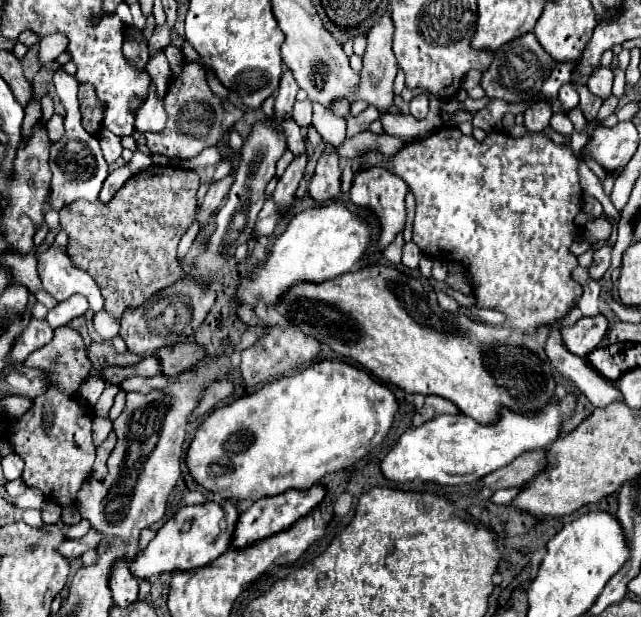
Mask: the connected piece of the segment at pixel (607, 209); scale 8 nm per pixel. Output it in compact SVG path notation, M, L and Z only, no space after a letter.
M583 162L579 165L581 187L585 195L595 197L603 206L603 212L612 219L619 220L620 214L615 209L609 196L604 193L603 186L598 177Z

